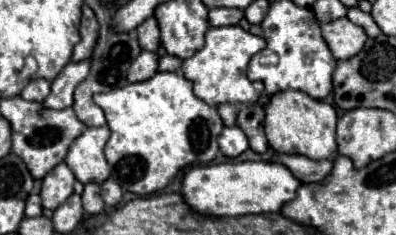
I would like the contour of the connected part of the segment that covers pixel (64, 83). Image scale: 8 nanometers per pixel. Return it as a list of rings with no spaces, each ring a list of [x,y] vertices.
[[[86,58],[82,62],[70,62],[54,80],[52,80],[52,90],[50,96],[44,100],[46,108],[68,108],[72,106],[72,96],[74,88],[82,78],[86,78],[90,70],[92,58]]]

